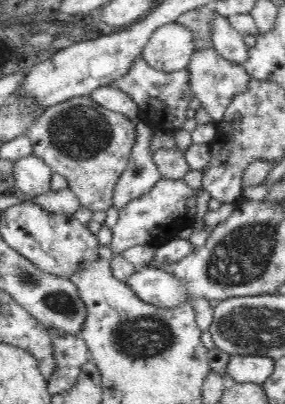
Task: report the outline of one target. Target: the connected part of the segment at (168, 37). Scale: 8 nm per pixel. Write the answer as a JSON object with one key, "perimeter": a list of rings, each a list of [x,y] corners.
{"perimeter":[[[167,24],[152,34],[142,58],[154,70],[176,72],[187,68],[194,52],[193,32],[180,24]]]}

